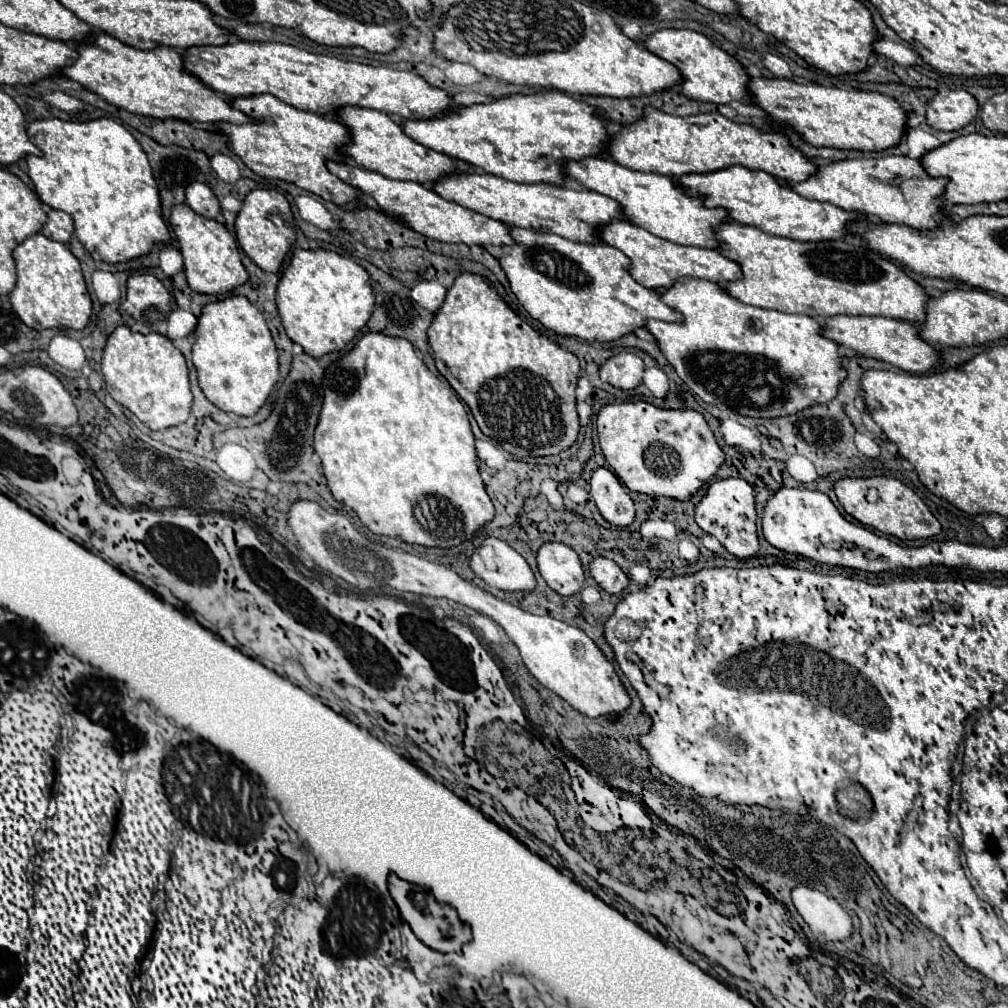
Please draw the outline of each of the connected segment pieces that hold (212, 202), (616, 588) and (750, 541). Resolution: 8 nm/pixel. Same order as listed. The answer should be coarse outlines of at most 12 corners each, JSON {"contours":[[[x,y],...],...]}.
{"contours":[[[191,183],[185,203],[209,219],[221,217],[221,205],[209,185]],[[593,559],[589,573],[603,591],[621,593],[629,585],[615,561]],[[743,477],[711,481],[695,521],[735,557],[759,549]]]}

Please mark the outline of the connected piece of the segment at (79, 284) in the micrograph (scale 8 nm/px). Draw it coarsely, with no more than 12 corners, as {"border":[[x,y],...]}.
{"border":[[65,243],[15,247],[9,301],[37,331],[83,329],[91,297]]}

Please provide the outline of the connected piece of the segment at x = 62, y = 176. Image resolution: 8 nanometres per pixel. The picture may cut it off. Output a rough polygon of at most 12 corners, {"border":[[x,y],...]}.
{"border":[[35,119],[27,167],[93,259],[169,241],[157,183],[113,119]]}

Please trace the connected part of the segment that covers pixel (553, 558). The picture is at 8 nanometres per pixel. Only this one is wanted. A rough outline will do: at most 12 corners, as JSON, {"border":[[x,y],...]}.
{"border":[[545,543],[537,567],[563,597],[583,587],[579,555],[563,543]]}

